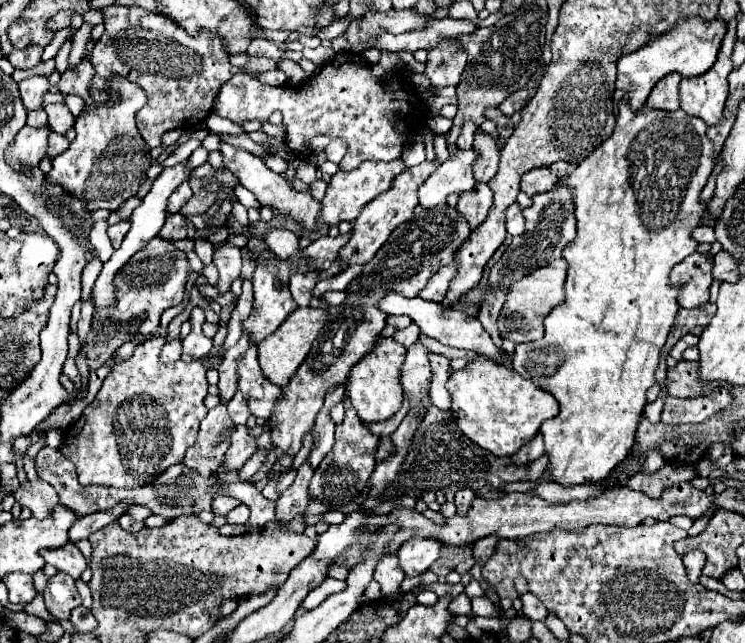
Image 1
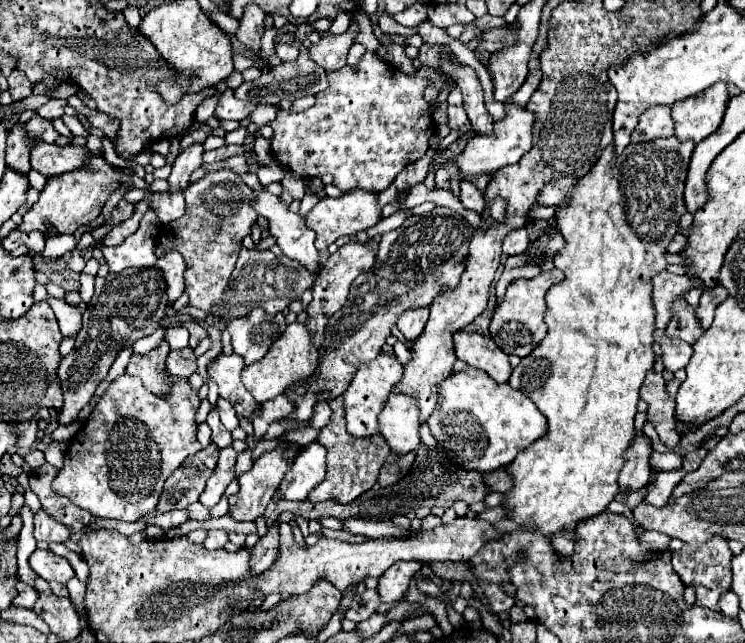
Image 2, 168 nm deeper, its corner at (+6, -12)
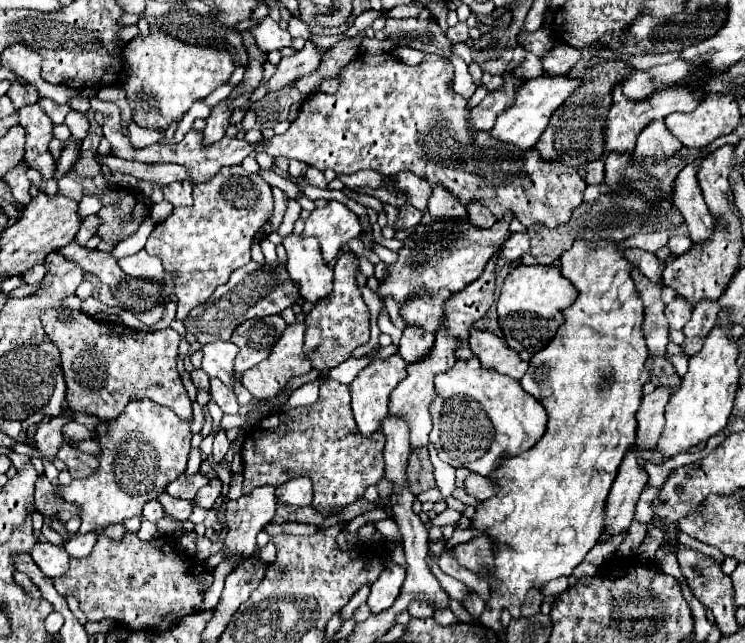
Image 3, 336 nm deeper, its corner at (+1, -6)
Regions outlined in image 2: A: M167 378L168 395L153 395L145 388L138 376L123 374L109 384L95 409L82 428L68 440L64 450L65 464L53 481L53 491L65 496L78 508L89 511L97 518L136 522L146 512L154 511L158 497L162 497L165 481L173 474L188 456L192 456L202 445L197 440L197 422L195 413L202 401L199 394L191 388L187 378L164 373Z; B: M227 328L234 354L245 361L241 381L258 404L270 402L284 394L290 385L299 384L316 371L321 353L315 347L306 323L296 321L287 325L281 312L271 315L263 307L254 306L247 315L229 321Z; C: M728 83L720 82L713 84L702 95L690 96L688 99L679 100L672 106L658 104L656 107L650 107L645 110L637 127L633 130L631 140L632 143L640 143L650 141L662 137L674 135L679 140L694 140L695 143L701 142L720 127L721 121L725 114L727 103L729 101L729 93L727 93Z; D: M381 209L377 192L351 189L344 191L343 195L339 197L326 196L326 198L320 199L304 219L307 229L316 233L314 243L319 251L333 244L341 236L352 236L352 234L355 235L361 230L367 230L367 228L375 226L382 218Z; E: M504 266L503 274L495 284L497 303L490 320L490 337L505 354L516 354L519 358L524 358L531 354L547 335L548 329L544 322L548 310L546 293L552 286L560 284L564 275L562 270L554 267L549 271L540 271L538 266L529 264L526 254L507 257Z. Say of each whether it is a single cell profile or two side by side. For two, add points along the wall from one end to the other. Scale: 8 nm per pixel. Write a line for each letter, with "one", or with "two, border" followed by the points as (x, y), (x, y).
A: one
B: two, border (288, 325), (262, 357), (253, 363), (245, 365)
C: two, border (670, 106), (672, 120), (674, 134)
D: one
E: two, border (540, 272), (530, 278), (521, 277), (515, 279), (506, 288), (497, 307)

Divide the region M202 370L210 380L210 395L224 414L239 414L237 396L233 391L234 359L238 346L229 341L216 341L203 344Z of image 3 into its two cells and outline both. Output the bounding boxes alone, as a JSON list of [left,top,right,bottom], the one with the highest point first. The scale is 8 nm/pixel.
[[202,341,238,389],[209,377,239,415]]

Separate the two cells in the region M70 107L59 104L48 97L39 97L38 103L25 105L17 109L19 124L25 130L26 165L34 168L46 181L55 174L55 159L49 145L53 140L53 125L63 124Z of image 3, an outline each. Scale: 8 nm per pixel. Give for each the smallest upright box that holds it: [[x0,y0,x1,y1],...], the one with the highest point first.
[[38,97,70,125],[17,105,55,181]]

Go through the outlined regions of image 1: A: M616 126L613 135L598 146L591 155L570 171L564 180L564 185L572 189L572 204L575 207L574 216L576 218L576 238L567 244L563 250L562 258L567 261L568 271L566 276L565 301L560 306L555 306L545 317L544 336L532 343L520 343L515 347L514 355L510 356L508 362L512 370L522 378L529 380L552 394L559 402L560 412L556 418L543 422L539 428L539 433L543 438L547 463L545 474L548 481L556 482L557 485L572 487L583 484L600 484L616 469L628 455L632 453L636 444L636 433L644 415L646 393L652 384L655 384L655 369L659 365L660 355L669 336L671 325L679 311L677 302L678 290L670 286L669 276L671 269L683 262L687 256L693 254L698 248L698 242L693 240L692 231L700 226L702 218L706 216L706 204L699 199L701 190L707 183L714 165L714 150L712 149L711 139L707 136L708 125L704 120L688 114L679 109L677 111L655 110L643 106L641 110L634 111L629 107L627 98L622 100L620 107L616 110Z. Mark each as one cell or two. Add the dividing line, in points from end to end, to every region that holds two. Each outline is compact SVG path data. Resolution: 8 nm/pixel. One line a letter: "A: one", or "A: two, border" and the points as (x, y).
A: one

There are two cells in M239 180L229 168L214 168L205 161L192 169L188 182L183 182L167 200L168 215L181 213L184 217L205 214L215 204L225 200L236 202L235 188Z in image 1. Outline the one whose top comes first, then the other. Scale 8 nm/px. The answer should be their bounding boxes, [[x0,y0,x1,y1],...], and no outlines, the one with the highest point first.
[[180,161,239,217],[167,182,193,215]]

